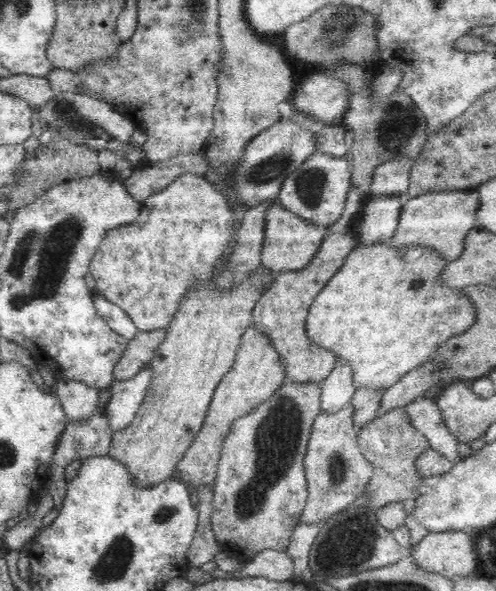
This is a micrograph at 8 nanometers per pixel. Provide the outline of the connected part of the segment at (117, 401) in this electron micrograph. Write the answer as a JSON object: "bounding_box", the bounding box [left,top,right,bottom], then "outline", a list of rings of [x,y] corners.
{"bounding_box":[105,368,153,433],"outline":[[[142,368],[133,378],[113,381],[110,385],[111,396],[105,414],[111,431],[117,433],[133,423],[143,398],[151,386],[153,369]]]}

